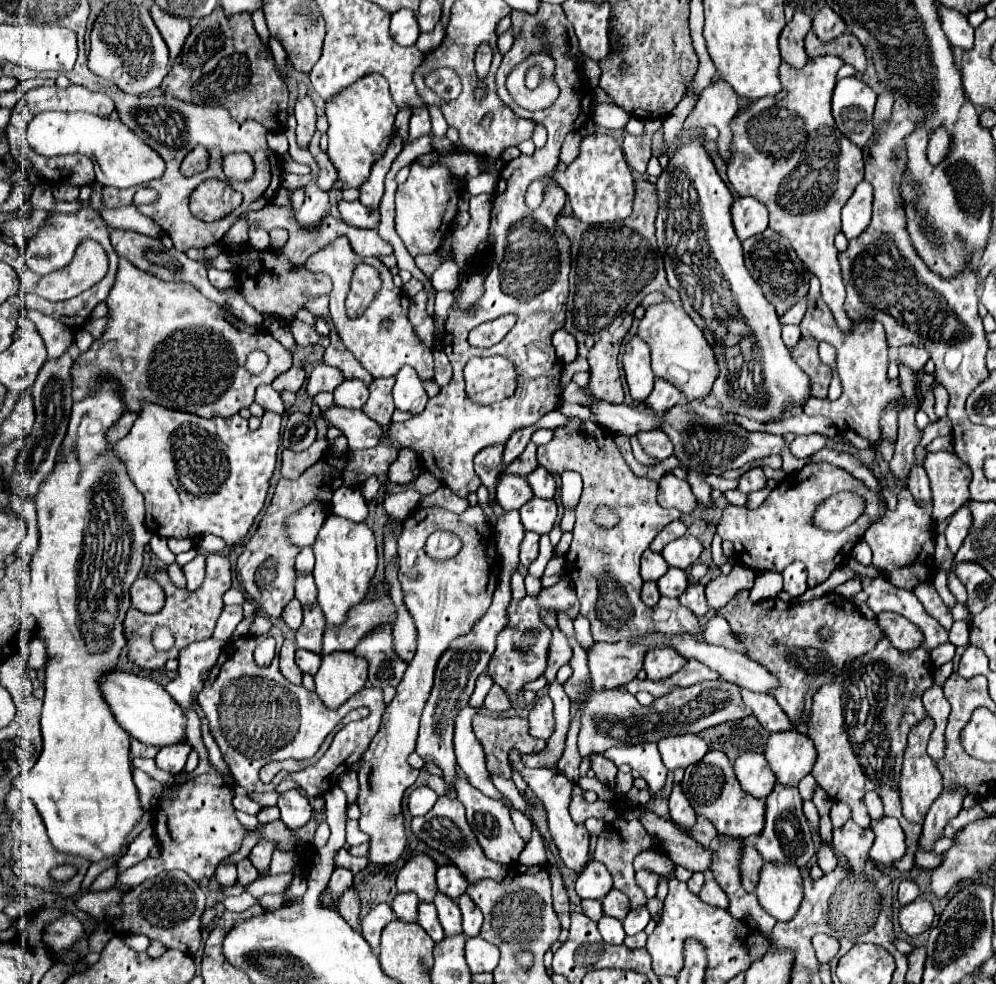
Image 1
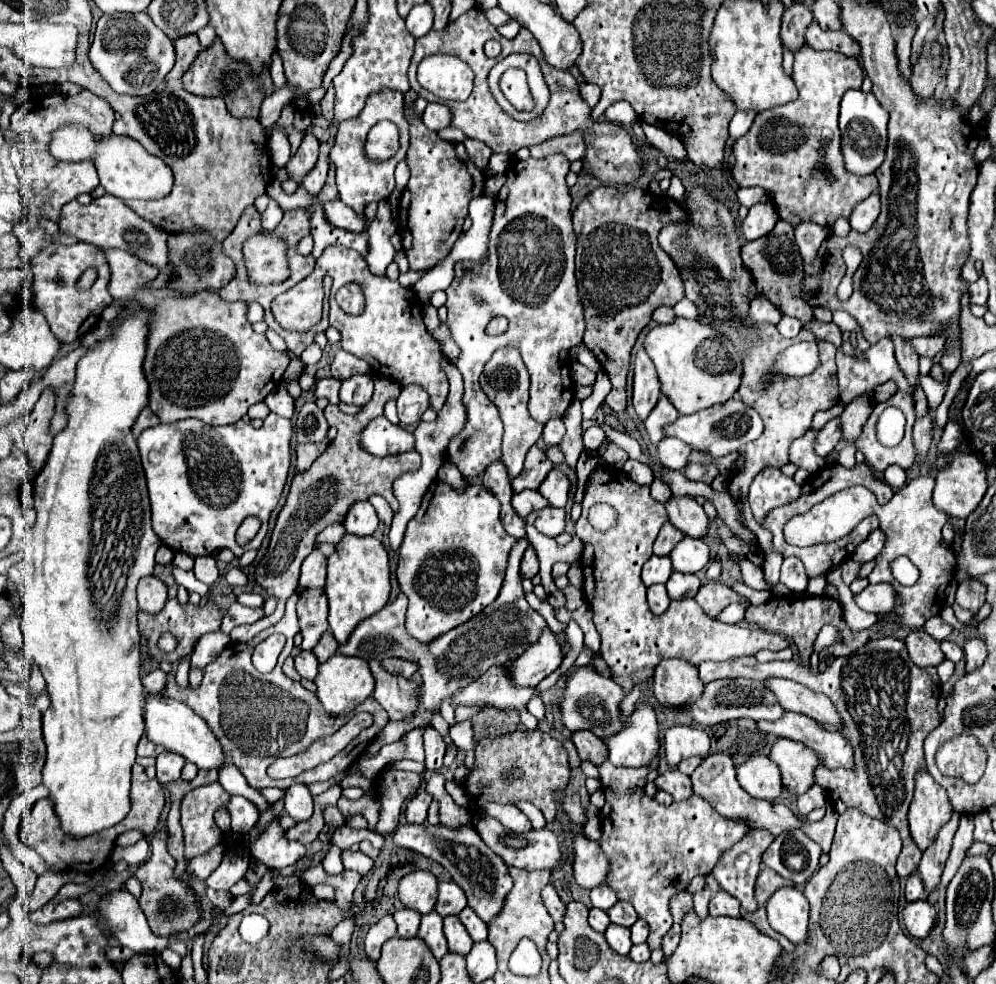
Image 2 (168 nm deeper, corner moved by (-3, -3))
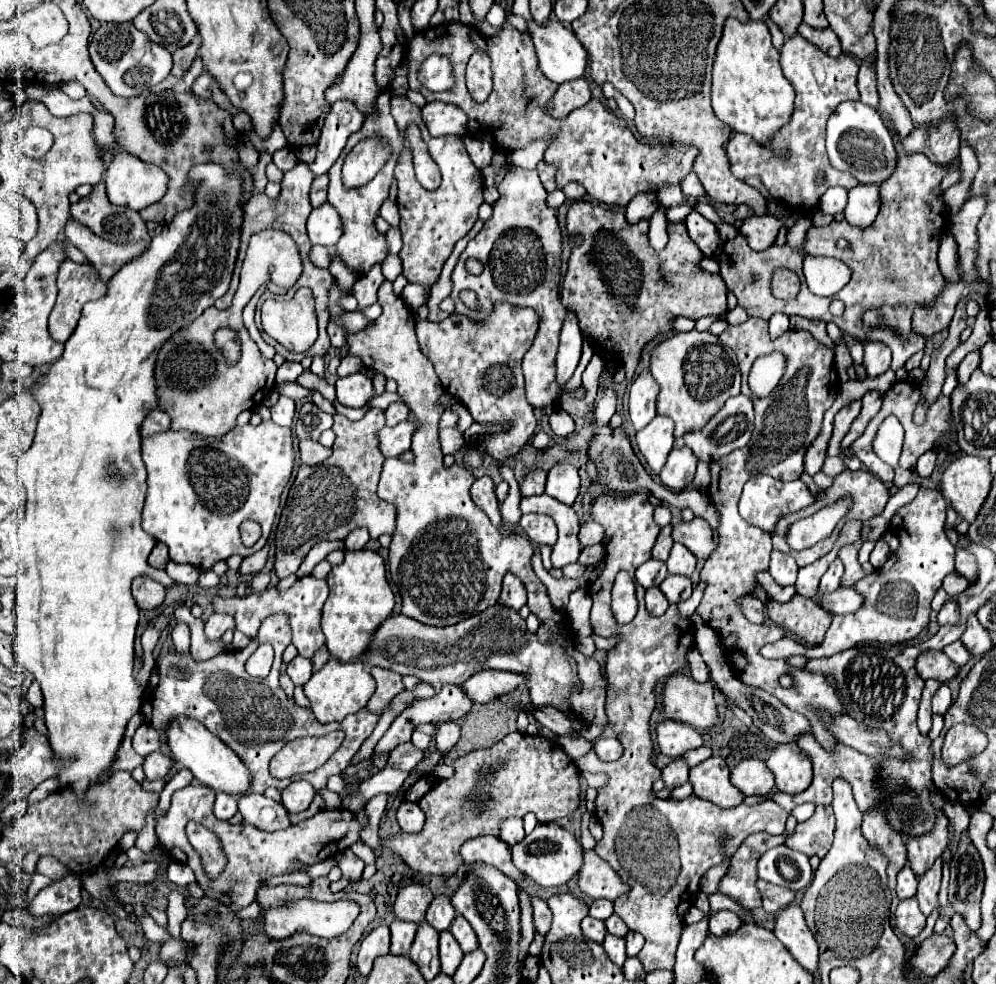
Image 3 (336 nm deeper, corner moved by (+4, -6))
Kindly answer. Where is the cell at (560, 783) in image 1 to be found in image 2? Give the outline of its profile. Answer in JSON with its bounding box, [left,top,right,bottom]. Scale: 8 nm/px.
[575,836,609,890]

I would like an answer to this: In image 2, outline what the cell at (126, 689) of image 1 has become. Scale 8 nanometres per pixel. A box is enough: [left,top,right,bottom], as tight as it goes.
[145,694,227,770]

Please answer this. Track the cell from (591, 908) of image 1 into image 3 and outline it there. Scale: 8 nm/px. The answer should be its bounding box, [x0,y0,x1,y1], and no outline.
[582,915,606,943]

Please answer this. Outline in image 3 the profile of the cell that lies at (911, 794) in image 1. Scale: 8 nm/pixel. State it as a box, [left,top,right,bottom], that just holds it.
[906,809,948,877]

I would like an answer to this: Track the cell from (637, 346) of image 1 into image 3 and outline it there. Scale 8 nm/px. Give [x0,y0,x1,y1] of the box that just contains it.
[628,369,656,431]

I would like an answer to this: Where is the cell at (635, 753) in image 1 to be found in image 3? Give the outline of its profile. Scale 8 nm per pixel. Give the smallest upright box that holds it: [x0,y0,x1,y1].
[594,737,624,761]

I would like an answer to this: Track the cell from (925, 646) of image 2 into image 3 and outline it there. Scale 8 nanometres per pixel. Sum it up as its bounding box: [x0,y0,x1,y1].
[916,649,958,681]

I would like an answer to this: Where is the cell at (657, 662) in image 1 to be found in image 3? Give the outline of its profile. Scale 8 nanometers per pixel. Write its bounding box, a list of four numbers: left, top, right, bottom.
[662,673,718,729]

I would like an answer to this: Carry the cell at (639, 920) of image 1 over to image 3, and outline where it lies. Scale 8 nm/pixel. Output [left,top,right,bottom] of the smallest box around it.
[626,931,644,957]

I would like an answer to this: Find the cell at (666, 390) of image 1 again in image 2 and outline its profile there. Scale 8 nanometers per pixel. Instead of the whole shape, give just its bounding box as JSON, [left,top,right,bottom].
[645,396,677,446]

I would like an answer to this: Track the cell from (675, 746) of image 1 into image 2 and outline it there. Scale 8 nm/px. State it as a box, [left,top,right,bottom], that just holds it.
[665,726,709,766]

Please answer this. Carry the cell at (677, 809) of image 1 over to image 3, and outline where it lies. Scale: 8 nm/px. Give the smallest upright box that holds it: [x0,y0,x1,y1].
[662,759,688,789]

